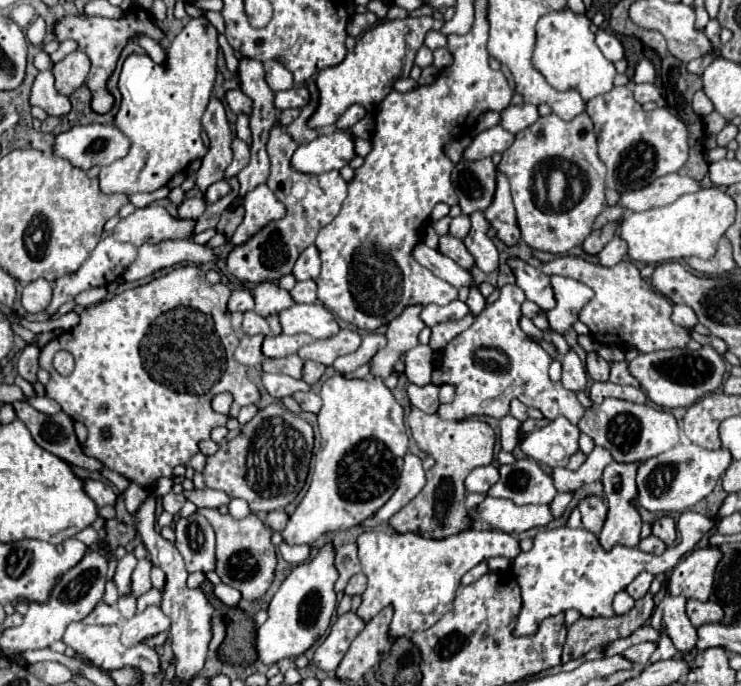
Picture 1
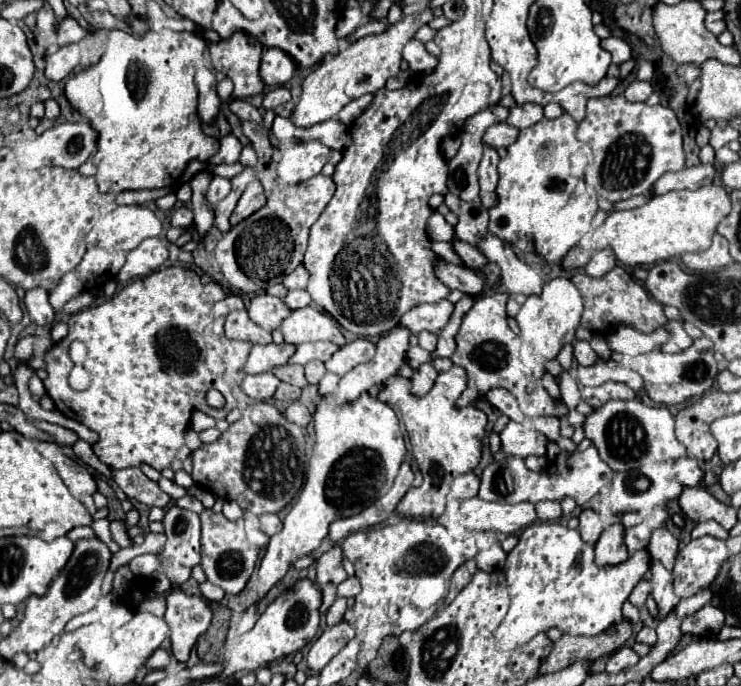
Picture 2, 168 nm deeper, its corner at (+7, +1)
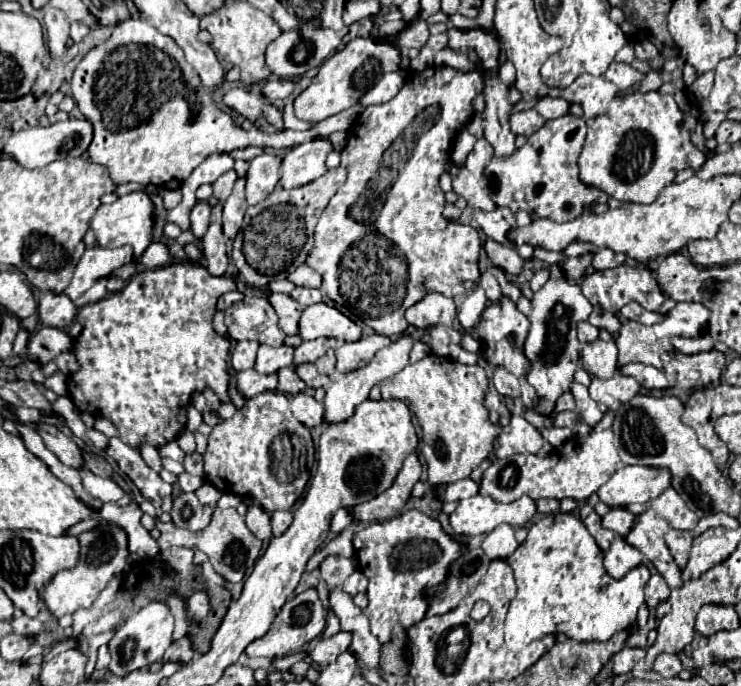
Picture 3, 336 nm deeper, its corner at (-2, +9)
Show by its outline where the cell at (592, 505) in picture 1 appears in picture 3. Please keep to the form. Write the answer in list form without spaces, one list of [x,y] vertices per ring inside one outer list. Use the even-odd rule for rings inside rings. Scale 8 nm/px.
[[[598,523],[590,525],[590,527],[588,527],[588,533],[590,533],[590,537],[594,539],[594,543],[596,543],[602,551],[608,551],[610,545],[612,545],[612,541],[614,541],[614,537],[616,537],[610,529],[602,529]]]

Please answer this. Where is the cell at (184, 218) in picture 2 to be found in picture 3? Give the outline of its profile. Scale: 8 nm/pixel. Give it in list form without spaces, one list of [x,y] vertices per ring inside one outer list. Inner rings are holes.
[[[200,201],[190,215],[190,233],[194,239],[200,239],[210,225],[210,205],[206,201]]]

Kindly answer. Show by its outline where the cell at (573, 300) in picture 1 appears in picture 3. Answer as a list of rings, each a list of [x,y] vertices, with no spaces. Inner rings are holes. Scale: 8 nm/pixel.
[[[554,271],[546,285],[532,297],[530,329],[524,341],[524,357],[530,363],[530,369],[524,375],[524,383],[536,393],[534,411],[540,415],[550,415],[558,397],[568,391],[574,371],[578,369],[578,347],[576,341],[576,323],[586,321],[592,313],[592,305],[584,299],[578,285],[564,281],[560,271]]]

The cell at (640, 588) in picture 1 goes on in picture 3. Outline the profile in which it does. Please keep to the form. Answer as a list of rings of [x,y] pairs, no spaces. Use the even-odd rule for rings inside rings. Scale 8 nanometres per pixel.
[[[658,573],[652,575],[646,585],[646,601],[644,601],[646,609],[654,609],[658,603],[664,603],[668,599],[668,595],[670,595],[670,589],[664,583],[664,579]]]

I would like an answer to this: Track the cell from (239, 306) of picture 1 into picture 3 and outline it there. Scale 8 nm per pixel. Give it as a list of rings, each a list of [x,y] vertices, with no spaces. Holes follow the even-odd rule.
[[[232,291],[232,293],[224,293],[218,301],[216,301],[216,309],[218,311],[224,311],[224,309],[228,309],[230,305],[234,305],[234,303],[238,303],[242,299],[242,295],[238,293],[238,291]]]

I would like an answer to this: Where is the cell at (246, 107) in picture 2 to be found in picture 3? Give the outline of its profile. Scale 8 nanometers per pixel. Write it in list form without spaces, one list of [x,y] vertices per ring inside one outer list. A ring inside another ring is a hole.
[[[264,105],[262,115],[264,115],[264,119],[266,119],[272,127],[276,127],[276,129],[284,129],[284,127],[282,127],[282,117],[280,117],[280,111],[276,111],[272,105]]]

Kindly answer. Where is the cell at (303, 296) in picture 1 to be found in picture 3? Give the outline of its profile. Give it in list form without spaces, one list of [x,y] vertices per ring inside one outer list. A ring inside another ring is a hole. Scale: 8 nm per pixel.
[[[294,287],[294,291],[290,293],[290,297],[292,297],[294,301],[298,301],[302,307],[308,307],[308,305],[320,303],[320,291],[316,291],[316,289],[302,289],[302,287]]]

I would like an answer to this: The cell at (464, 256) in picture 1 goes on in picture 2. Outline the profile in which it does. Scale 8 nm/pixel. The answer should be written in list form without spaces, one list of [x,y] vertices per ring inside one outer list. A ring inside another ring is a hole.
[[[455,239],[453,241],[453,251],[461,257],[465,267],[469,267],[469,269],[479,269],[479,267],[483,267],[487,263],[487,257],[483,257],[483,253],[475,245],[469,245],[465,241]]]

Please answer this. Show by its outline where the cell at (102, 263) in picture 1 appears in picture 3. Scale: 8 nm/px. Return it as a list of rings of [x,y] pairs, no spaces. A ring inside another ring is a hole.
[[[88,247],[74,271],[74,279],[70,287],[64,291],[72,301],[82,297],[96,281],[112,275],[114,269],[132,261],[130,247],[120,249],[104,249],[104,247]]]

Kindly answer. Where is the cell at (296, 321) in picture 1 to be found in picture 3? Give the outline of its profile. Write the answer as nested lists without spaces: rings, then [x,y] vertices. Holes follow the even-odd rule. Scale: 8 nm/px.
[[[316,303],[304,309],[298,333],[302,339],[328,337],[340,345],[346,341],[358,341],[363,335],[363,330],[354,320],[340,315],[336,309],[324,303]]]

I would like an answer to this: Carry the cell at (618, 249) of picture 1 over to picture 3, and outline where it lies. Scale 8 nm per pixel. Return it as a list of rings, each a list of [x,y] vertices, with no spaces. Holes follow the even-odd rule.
[[[600,249],[594,253],[594,261],[592,261],[592,267],[598,269],[598,271],[604,271],[604,269],[612,269],[612,267],[618,267],[622,265],[624,261],[624,255],[618,255],[618,253],[612,253],[610,249]]]

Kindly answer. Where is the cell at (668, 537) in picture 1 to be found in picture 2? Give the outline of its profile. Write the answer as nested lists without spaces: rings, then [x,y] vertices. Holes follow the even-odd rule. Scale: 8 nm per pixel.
[[[659,527],[651,535],[649,553],[671,571],[673,563],[675,563],[675,557],[677,557],[677,545],[679,545],[677,537],[671,535],[665,527]]]

